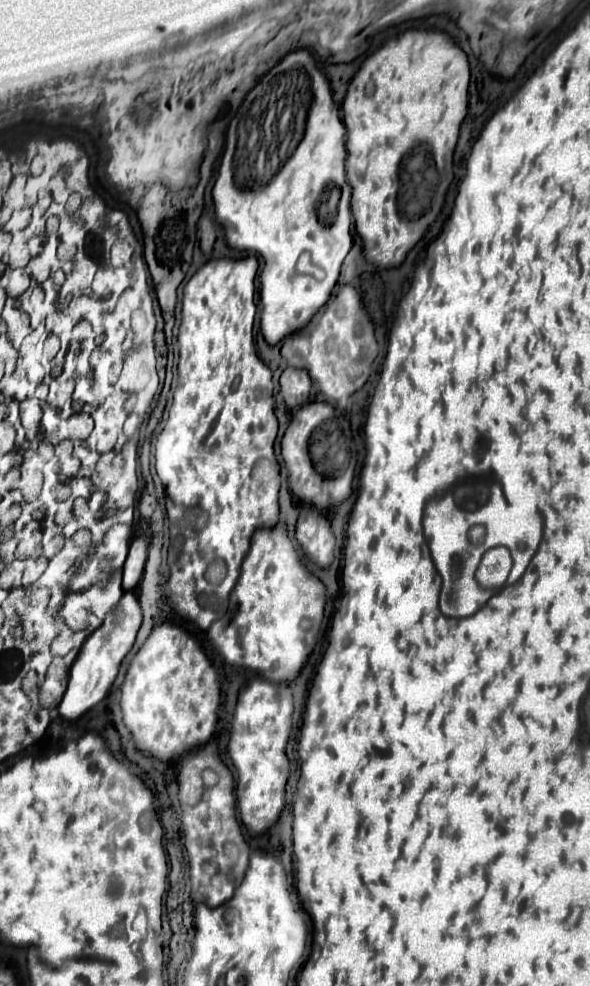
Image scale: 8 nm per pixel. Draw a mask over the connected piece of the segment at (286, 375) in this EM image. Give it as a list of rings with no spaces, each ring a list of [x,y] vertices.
[[[285,368],[281,374],[281,394],[285,398],[285,404],[295,410],[311,400],[311,376],[305,368]]]

